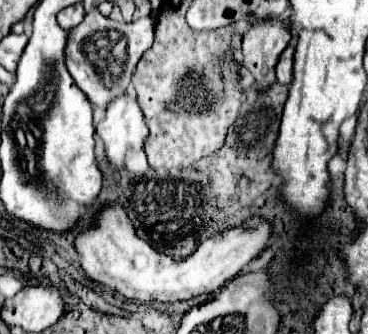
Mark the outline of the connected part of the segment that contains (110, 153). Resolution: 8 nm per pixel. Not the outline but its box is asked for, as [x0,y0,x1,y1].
[96,84,148,169]

